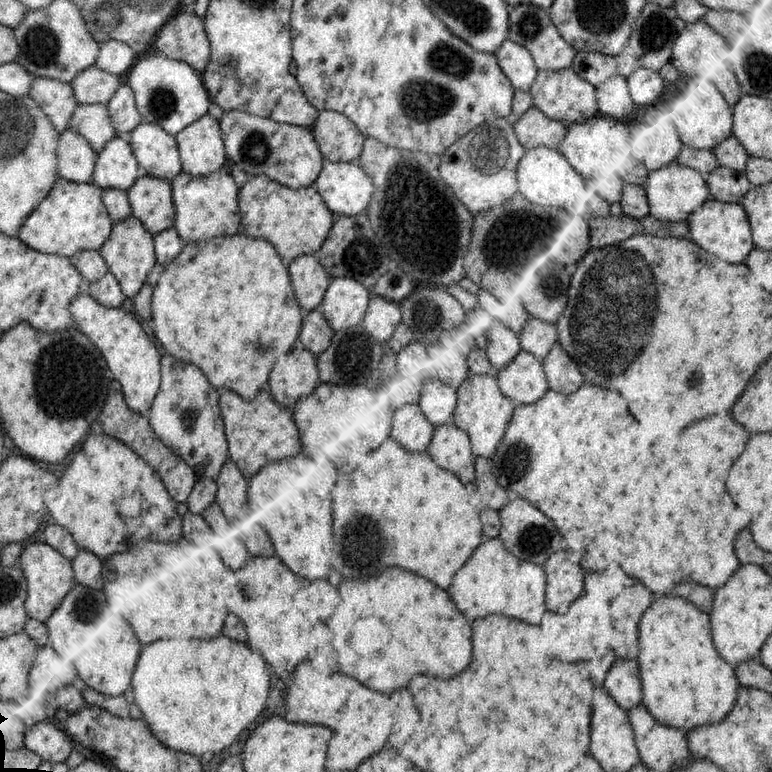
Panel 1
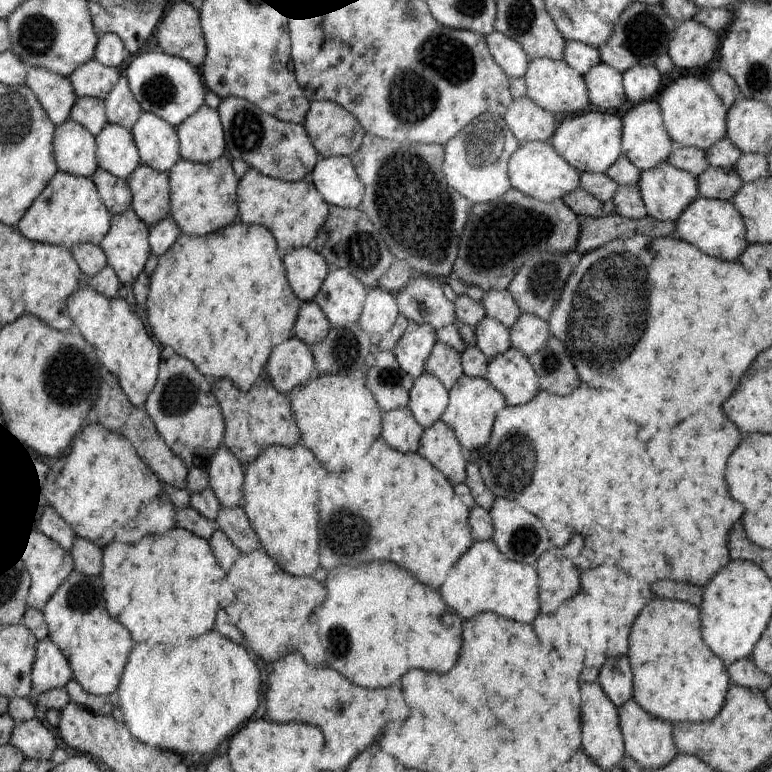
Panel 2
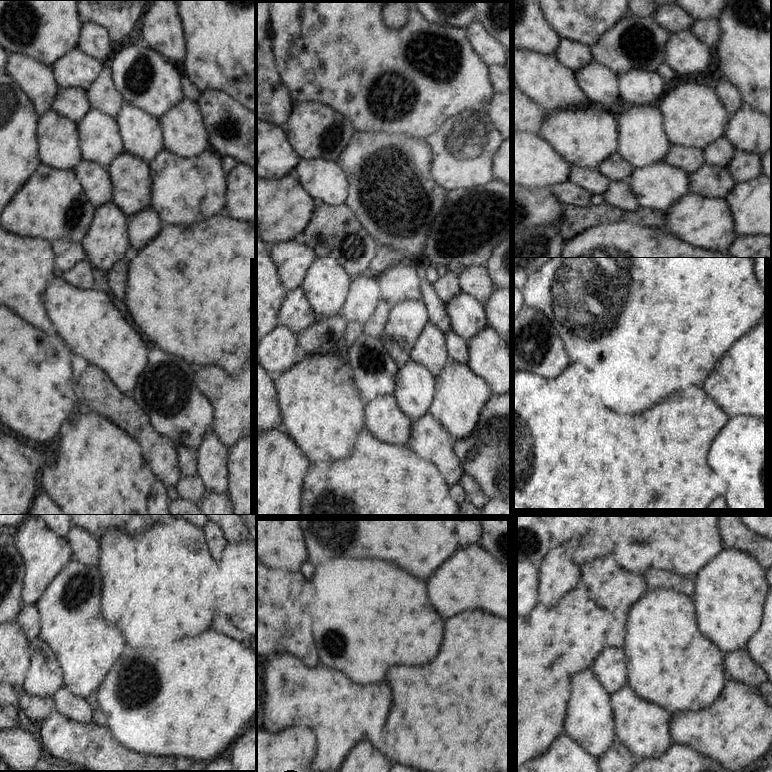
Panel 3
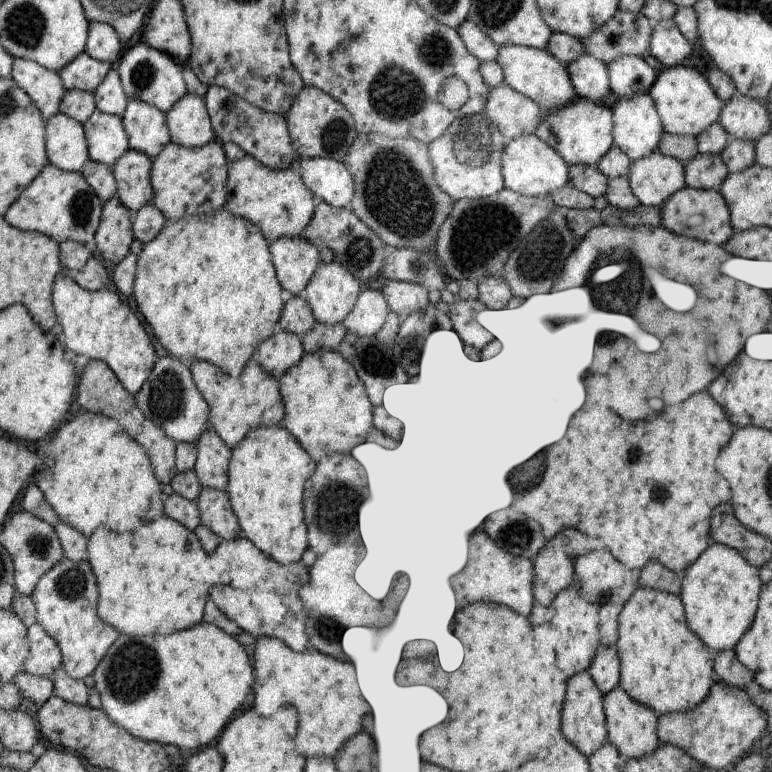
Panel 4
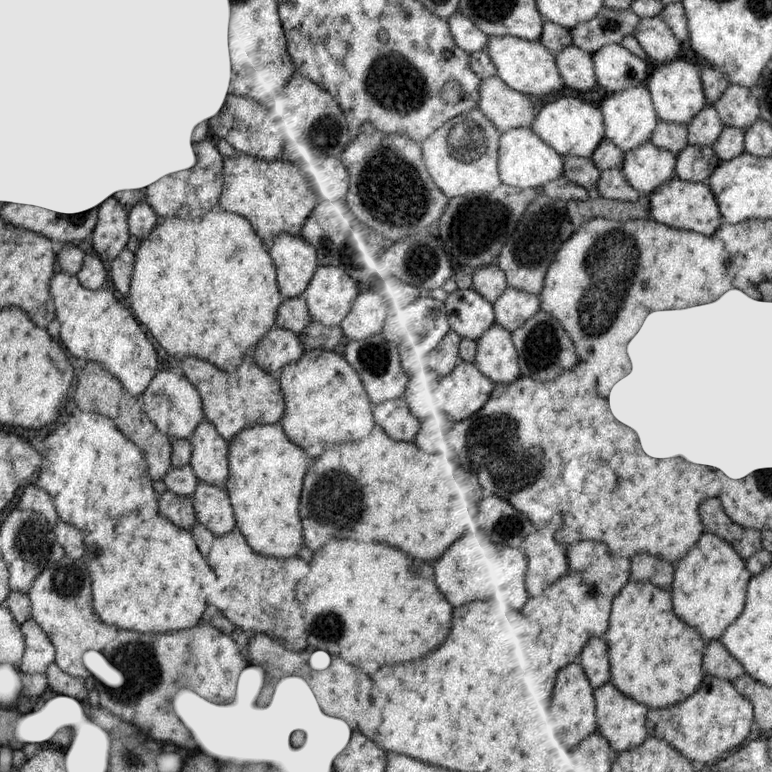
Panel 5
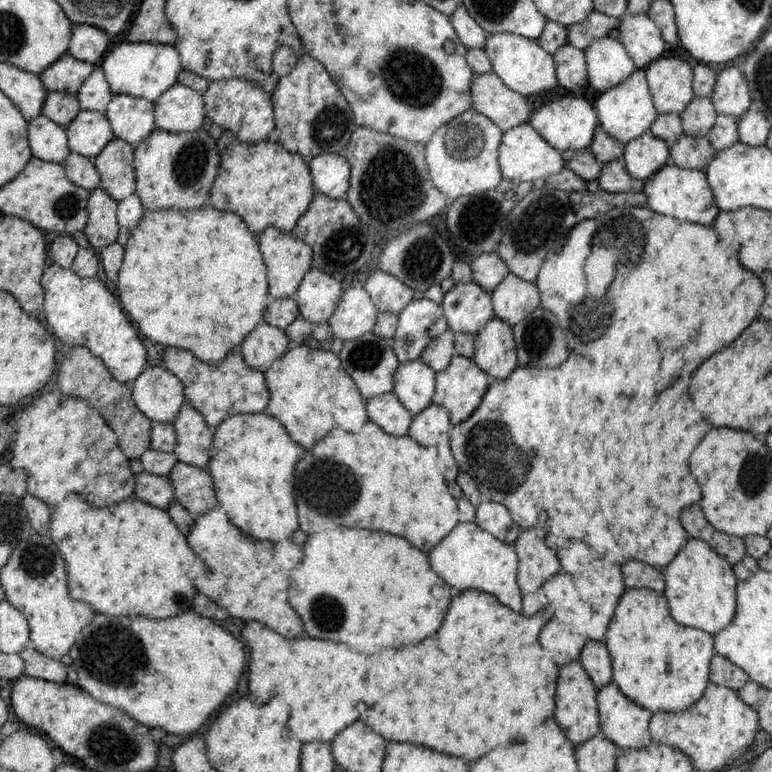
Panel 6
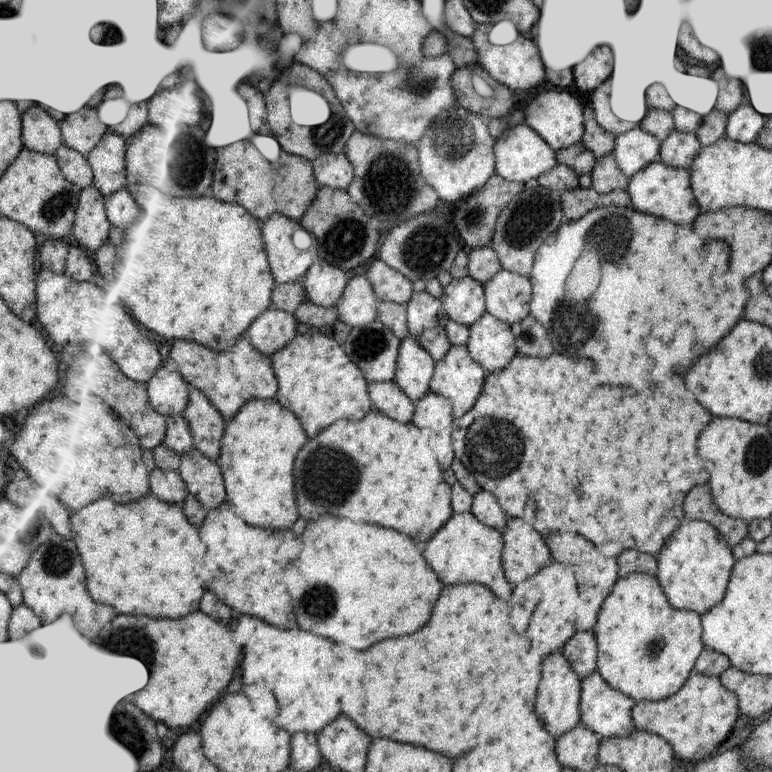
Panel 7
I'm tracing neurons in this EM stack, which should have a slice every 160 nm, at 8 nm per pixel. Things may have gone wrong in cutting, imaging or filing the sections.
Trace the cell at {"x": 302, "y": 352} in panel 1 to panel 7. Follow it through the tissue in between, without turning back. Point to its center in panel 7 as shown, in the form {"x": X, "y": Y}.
{"x": 270, "y": 333}

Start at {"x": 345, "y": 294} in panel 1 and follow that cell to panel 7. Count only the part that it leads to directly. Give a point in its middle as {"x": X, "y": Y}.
{"x": 324, "y": 283}

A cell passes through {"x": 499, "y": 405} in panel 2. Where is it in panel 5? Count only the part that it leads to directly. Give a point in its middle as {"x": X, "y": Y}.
{"x": 464, "y": 392}

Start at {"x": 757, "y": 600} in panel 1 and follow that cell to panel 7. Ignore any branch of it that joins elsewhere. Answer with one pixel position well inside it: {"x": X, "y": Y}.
{"x": 693, "y": 569}

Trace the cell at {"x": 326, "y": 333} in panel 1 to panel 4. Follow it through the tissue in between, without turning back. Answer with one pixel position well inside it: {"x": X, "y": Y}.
{"x": 298, "y": 318}

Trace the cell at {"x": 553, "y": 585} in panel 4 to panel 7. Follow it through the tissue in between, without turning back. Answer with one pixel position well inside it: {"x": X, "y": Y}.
{"x": 525, "y": 554}

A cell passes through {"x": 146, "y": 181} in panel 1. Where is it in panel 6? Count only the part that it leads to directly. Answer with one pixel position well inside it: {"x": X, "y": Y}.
{"x": 116, "y": 165}

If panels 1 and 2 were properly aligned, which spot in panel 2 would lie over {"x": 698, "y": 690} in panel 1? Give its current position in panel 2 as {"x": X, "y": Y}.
{"x": 695, "y": 693}

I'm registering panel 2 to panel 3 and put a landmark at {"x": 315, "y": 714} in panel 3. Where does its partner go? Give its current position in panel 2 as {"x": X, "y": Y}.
{"x": 312, "y": 706}

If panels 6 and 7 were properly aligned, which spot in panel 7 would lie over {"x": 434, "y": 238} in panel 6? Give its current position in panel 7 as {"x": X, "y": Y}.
{"x": 436, "y": 237}

